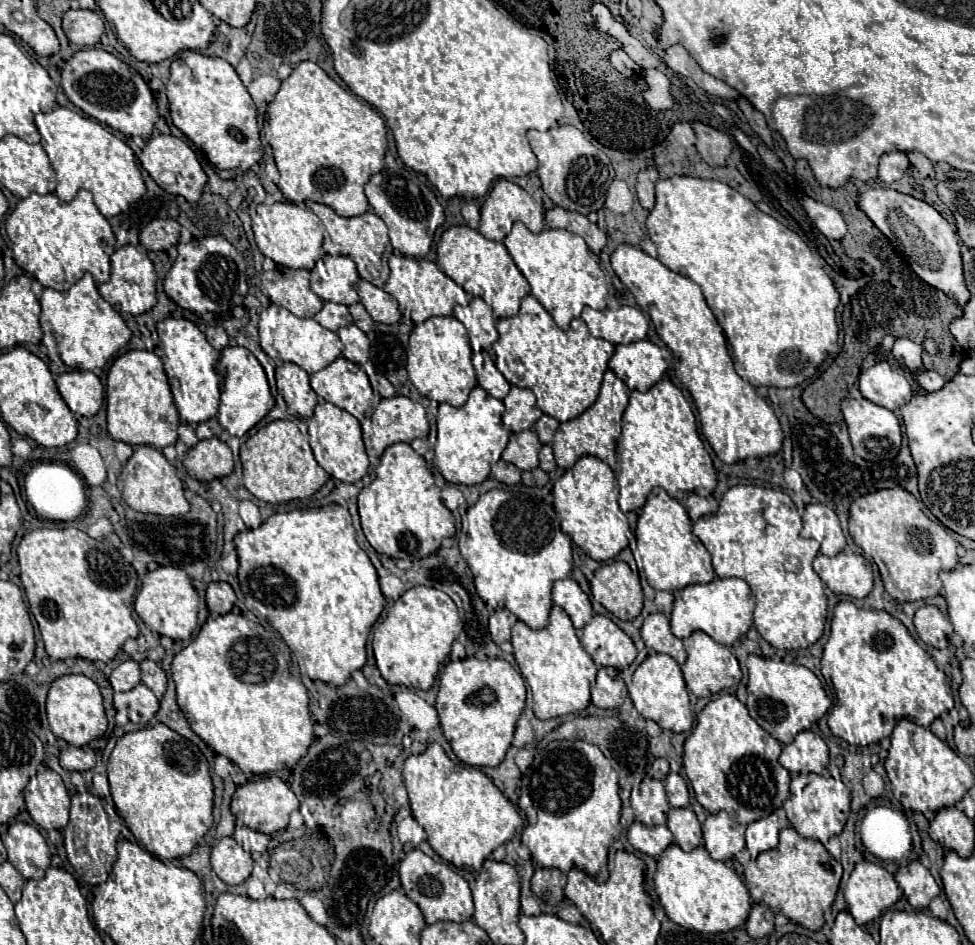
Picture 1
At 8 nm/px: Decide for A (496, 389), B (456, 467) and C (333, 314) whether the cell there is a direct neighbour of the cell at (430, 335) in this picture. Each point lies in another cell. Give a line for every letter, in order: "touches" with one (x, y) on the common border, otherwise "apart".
A: touches (474, 369)
B: touches (457, 406)
C: apart

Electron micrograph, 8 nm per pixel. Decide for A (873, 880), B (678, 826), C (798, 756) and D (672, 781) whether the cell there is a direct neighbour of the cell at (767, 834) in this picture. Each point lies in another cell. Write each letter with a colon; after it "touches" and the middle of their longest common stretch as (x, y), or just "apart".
A: apart
B: apart
C: apart
D: apart

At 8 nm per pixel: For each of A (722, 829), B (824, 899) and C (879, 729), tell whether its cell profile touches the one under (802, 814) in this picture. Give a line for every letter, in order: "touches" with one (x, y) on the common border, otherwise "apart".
A: apart
B: touches (806, 837)
C: apart

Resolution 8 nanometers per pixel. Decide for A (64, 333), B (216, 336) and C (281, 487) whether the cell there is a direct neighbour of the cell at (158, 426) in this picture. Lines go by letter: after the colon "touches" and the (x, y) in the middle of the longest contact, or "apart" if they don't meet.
A: touches (117, 354)
B: apart
C: apart

